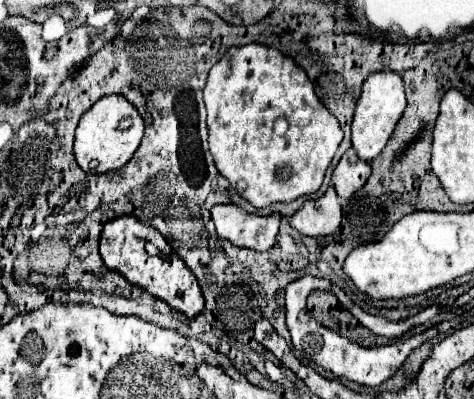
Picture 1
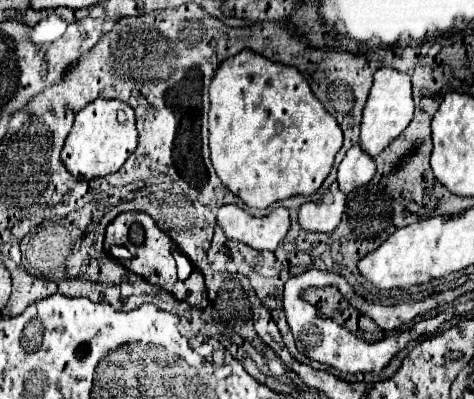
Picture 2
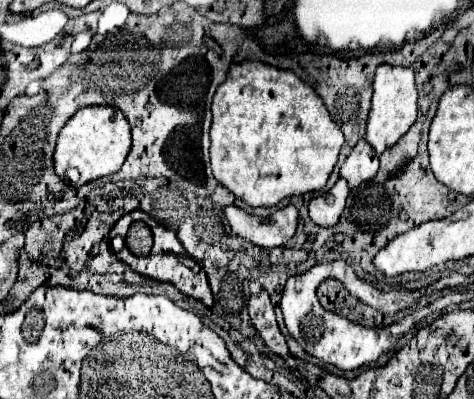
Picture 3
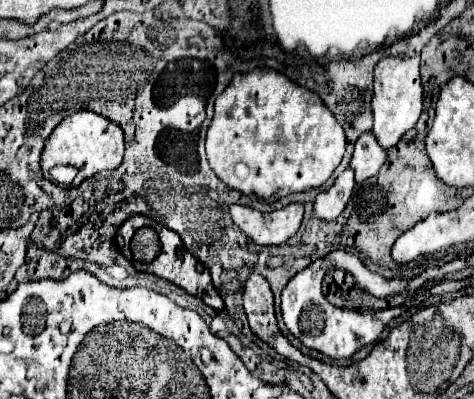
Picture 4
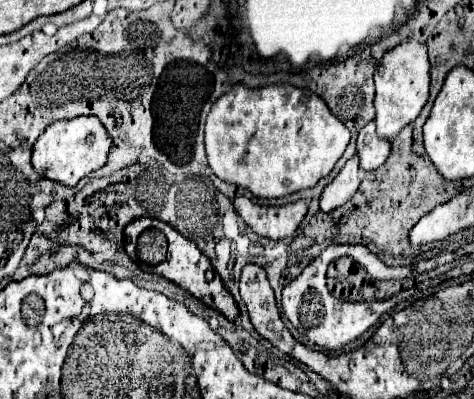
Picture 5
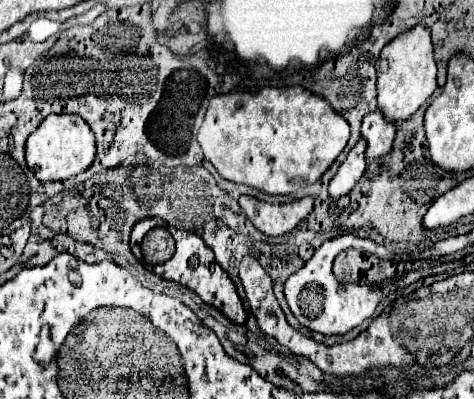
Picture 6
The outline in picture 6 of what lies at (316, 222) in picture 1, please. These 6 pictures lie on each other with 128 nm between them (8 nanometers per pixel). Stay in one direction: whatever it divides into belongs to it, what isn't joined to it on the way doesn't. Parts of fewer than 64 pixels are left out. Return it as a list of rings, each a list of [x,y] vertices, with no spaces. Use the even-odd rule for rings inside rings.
[[[360,140],[348,152],[348,156],[342,162],[342,166],[338,168],[336,176],[330,180],[330,186],[328,186],[330,198],[342,198],[342,196],[346,196],[358,184],[358,180],[364,174],[364,160],[366,160],[364,150],[366,150],[366,144],[364,144],[364,140]]]

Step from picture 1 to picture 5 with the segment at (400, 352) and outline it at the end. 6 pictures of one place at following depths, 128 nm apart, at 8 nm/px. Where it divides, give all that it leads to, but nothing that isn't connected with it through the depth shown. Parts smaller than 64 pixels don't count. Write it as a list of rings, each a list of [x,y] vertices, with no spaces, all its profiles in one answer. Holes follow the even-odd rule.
[[[330,244],[318,258],[314,258],[298,278],[288,282],[282,290],[282,306],[286,318],[294,324],[296,330],[306,332],[306,338],[326,350],[338,350],[358,336],[362,336],[378,318],[388,312],[394,304],[392,300],[368,300],[368,302],[348,302],[334,296],[326,288],[326,268],[334,258],[348,254],[348,244]]]

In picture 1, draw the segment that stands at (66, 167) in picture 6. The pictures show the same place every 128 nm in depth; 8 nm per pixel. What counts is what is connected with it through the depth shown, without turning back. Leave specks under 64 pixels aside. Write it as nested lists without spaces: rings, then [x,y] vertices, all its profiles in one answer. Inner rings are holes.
[[[120,94],[104,96],[88,112],[84,112],[78,122],[76,138],[74,138],[76,162],[84,172],[106,174],[112,170],[120,170],[134,156],[136,148],[140,146],[142,136],[144,136],[144,122],[138,110]],[[122,118],[132,118],[132,126],[128,130],[118,128],[118,122]]]

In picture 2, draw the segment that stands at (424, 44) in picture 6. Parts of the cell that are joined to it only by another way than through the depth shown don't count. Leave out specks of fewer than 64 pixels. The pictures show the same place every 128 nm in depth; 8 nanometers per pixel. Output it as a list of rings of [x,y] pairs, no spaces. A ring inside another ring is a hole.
[[[380,68],[374,74],[374,84],[364,108],[362,116],[362,134],[360,134],[360,148],[368,156],[378,156],[392,140],[396,140],[402,130],[410,124],[414,114],[414,102],[412,102],[412,86],[410,86],[410,76],[404,72],[398,72],[394,68]]]

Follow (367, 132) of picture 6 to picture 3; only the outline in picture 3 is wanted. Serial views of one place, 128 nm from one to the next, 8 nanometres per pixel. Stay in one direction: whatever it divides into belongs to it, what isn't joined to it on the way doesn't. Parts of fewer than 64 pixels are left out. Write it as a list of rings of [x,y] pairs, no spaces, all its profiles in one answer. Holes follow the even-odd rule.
[[[362,138],[342,164],[340,176],[346,178],[350,188],[356,188],[358,184],[370,180],[378,172],[378,156],[372,152],[372,146]]]

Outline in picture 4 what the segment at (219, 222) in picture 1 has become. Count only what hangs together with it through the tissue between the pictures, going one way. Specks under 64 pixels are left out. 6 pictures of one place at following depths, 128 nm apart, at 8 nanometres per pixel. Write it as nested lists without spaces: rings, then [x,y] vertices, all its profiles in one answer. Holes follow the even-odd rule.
[[[232,204],[230,214],[232,214],[234,224],[238,224],[240,230],[246,236],[250,236],[256,244],[278,246],[298,232],[302,216],[304,216],[304,206],[290,204],[282,210],[264,214],[242,204]]]

